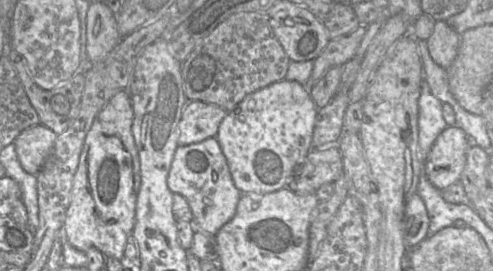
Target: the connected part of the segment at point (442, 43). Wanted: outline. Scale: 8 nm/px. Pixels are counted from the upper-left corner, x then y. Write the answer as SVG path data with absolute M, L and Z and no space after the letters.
M437 20L432 34L426 41L433 61L444 69L450 67L458 54L460 34L446 21Z

